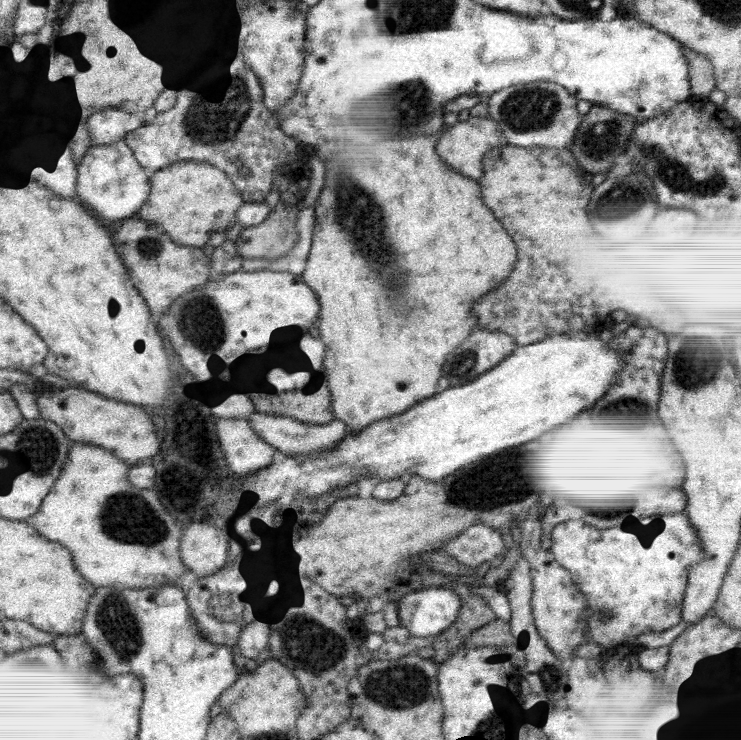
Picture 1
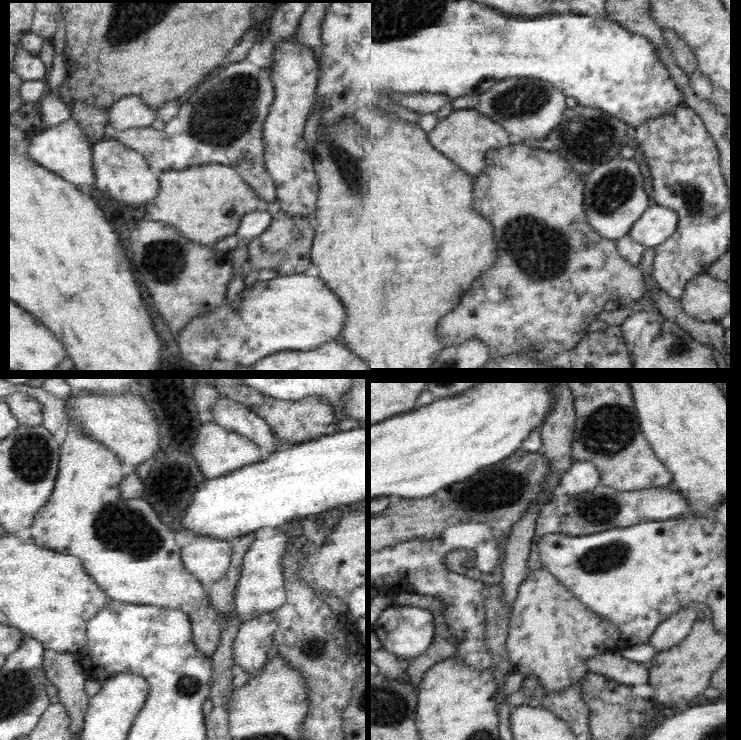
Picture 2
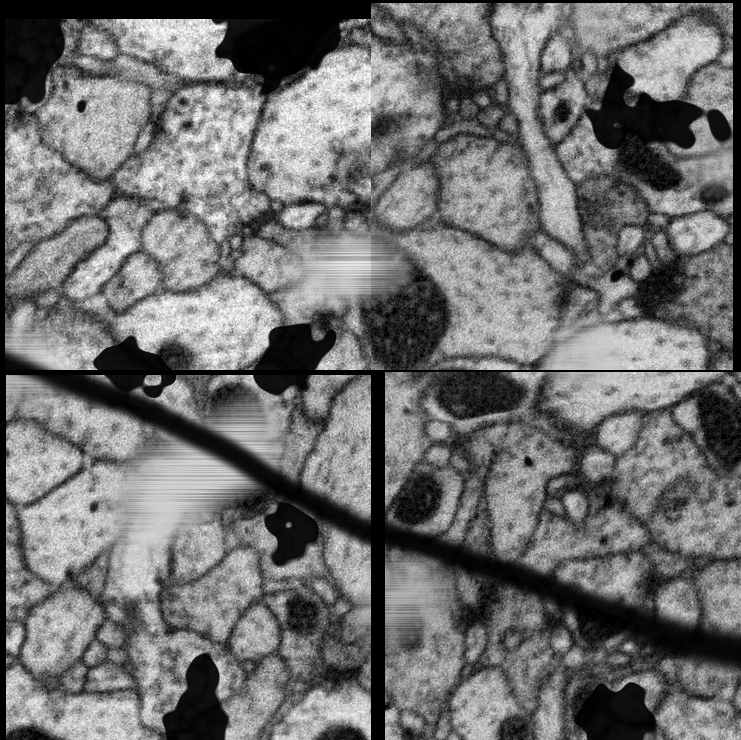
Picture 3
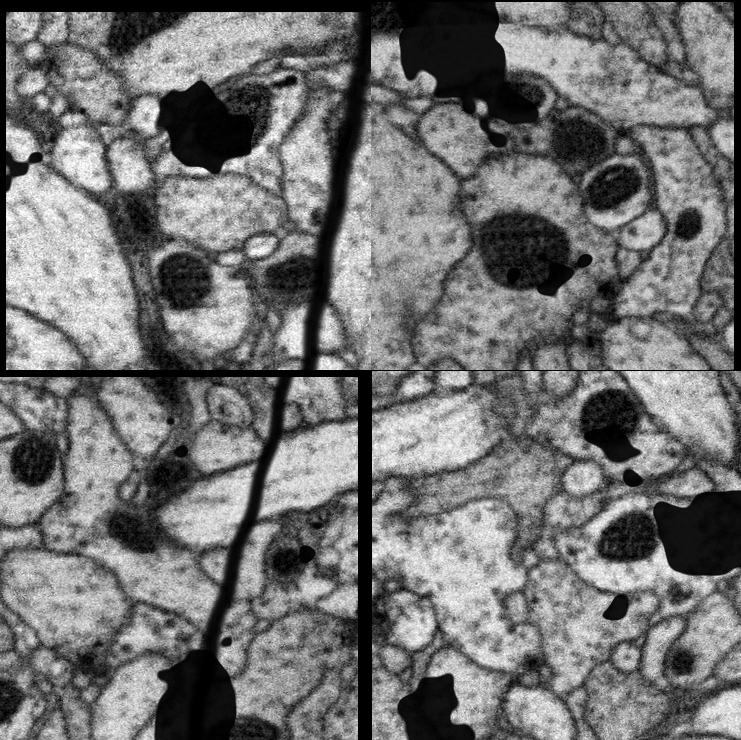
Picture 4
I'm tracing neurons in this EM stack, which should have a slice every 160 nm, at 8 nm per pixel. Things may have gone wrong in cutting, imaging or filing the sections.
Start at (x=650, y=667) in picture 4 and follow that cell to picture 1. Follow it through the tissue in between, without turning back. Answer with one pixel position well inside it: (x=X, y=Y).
(x=731, y=472)

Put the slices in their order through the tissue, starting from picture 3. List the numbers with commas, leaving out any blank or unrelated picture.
3, 1, 2, 4

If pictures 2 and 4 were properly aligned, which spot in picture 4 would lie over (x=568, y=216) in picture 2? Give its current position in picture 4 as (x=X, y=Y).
(x=558, y=218)

